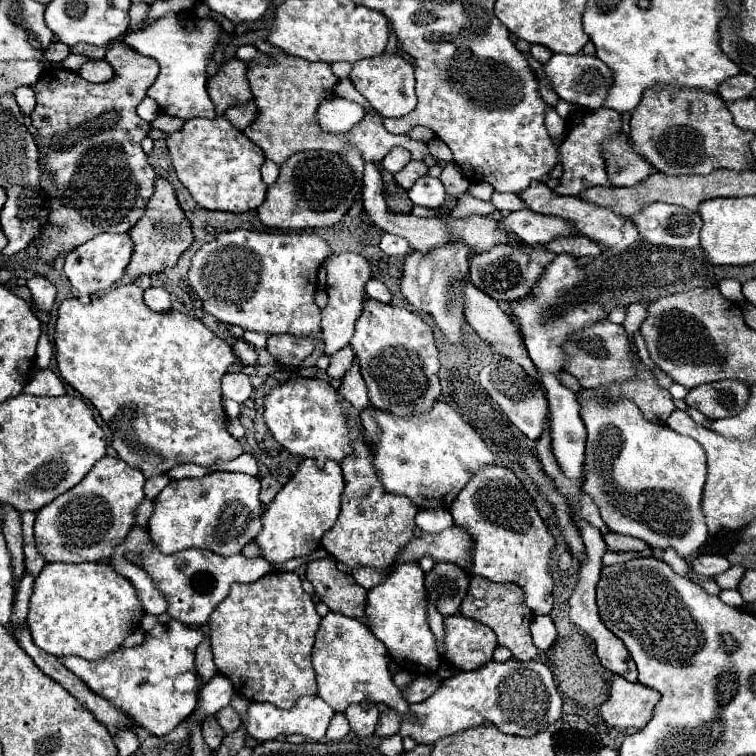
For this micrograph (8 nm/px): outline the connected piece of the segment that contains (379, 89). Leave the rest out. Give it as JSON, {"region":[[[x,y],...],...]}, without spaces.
{"region":[[[377,55],[371,59],[361,59],[353,63],[353,71],[349,75],[355,89],[369,101],[369,105],[381,115],[381,117],[403,117],[409,111],[415,109],[417,97],[415,97],[415,77],[413,67],[401,57],[401,55]]]}

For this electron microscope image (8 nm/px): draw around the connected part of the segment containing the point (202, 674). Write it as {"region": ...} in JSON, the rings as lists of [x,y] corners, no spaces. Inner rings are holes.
{"region":[[[203,625],[205,631],[205,641],[197,647],[197,659],[195,659],[195,671],[199,677],[199,691],[203,687],[203,681],[211,681],[217,675],[217,667],[213,663],[213,655],[211,655],[211,645],[209,645],[209,627]]]}

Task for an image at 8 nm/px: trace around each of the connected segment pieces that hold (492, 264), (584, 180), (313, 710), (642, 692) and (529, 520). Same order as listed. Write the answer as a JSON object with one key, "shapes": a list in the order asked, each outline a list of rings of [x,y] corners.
{"shapes":[[[[497,245],[485,253],[479,253],[471,259],[469,271],[473,285],[493,297],[495,301],[517,301],[531,293],[531,287],[541,279],[543,269],[553,261],[555,253],[543,247],[511,247],[511,245]]],[[[597,109],[583,115],[583,121],[579,125],[569,127],[567,139],[563,141],[563,177],[561,185],[557,185],[559,195],[579,195],[587,187],[595,185],[609,185],[605,161],[601,155],[601,141],[607,141],[613,133],[621,129],[621,115],[613,109]]],[[[299,697],[297,703],[291,707],[291,709],[279,709],[271,703],[251,703],[249,707],[249,713],[247,713],[247,729],[251,733],[252,737],[258,739],[261,742],[266,741],[266,735],[269,738],[287,737],[287,735],[305,735],[313,741],[321,741],[325,737],[325,731],[329,727],[329,721],[333,717],[333,709],[321,699],[321,697]]],[[[615,675],[609,699],[601,705],[601,717],[617,729],[643,729],[649,723],[657,701],[657,691]]],[[[487,465],[477,471],[449,507],[457,525],[465,527],[475,541],[471,573],[489,581],[511,581],[525,591],[525,603],[535,615],[549,615],[553,607],[553,579],[549,573],[555,539],[549,535],[529,493],[513,471]]]]}

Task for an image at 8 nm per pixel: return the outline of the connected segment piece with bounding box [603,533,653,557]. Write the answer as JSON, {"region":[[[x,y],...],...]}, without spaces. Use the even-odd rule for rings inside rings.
{"region":[[[607,533],[603,535],[603,539],[611,551],[637,551],[645,557],[653,557],[653,549],[645,545],[645,541],[641,539],[633,539],[633,537],[619,535],[619,533]]]}

